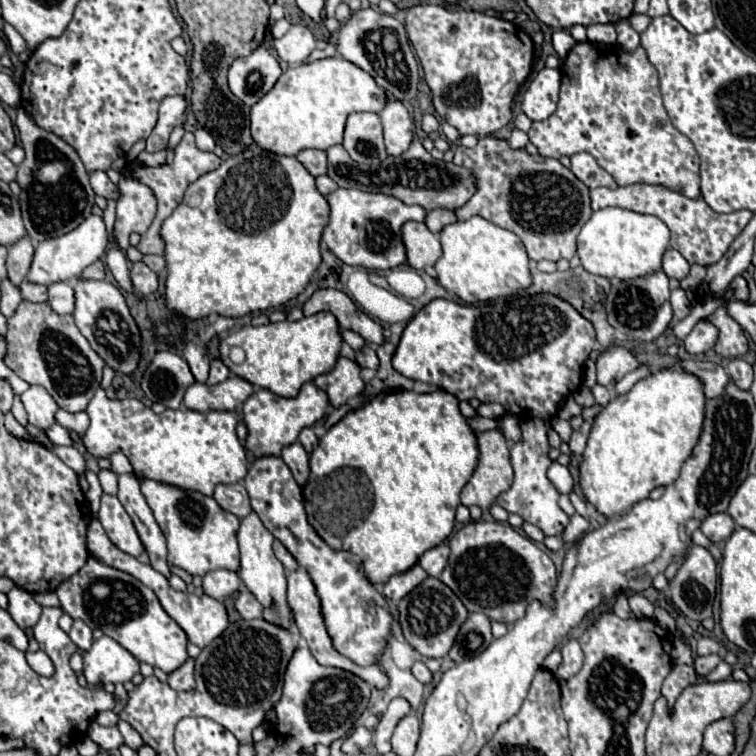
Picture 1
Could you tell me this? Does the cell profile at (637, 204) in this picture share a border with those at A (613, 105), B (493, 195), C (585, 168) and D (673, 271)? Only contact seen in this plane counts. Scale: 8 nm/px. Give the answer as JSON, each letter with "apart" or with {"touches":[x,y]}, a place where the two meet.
{"A":{"touches":[662,186]},"B":{"touches":[590,200]},"C":{"touches":[604,186]},"D":{"touches":[681,254]}}

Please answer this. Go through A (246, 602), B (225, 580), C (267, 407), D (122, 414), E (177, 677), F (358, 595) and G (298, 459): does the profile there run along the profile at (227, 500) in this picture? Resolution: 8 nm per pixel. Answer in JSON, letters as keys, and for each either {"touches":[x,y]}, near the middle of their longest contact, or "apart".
{"A":"apart","B":"apart","C":"apart","D":{"touches":[224,483]},"E":"apart","F":{"touches":[247,495]},"G":"apart"}

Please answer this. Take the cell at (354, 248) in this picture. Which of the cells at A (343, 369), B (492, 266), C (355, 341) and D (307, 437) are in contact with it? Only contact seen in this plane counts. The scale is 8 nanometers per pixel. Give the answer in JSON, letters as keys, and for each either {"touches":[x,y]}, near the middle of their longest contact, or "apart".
{"A":"apart","B":"apart","C":"apart","D":"apart"}

